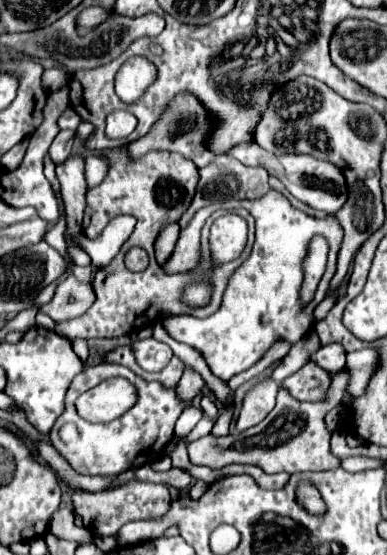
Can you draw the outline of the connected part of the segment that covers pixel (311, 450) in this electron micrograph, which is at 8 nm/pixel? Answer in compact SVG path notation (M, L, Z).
M341 370L335 380L331 382L331 390L327 390L327 402L297 402L285 390L277 394L277 406L269 412L269 416L259 422L257 426L237 434L237 436L205 436L195 442L187 444L189 460L197 466L209 468L223 468L227 464L255 464L261 466L265 472L305 472L305 470L333 470L339 468L339 458L329 452L331 432L323 418L331 406L339 406L345 394L347 374Z

